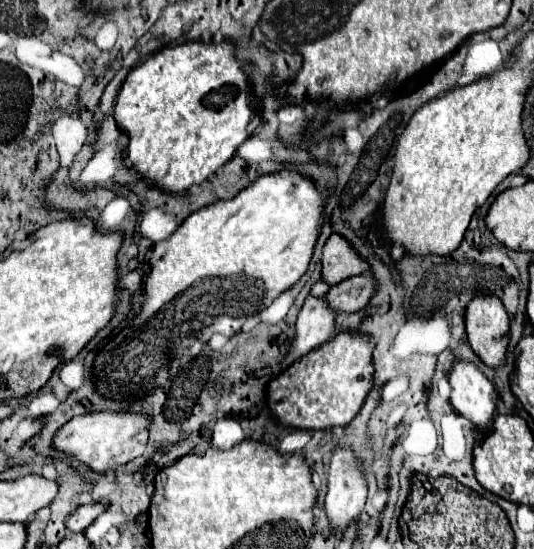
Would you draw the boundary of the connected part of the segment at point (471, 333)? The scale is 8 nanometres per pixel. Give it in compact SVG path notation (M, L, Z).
M477 296L465 312L467 342L473 352L489 366L505 364L509 346L509 314L497 296Z

